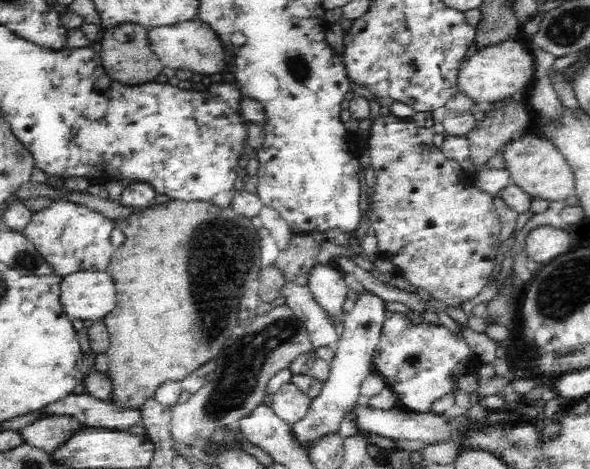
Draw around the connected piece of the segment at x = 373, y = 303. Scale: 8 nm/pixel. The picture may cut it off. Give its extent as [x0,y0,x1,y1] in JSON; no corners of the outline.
[292,290,385,449]

